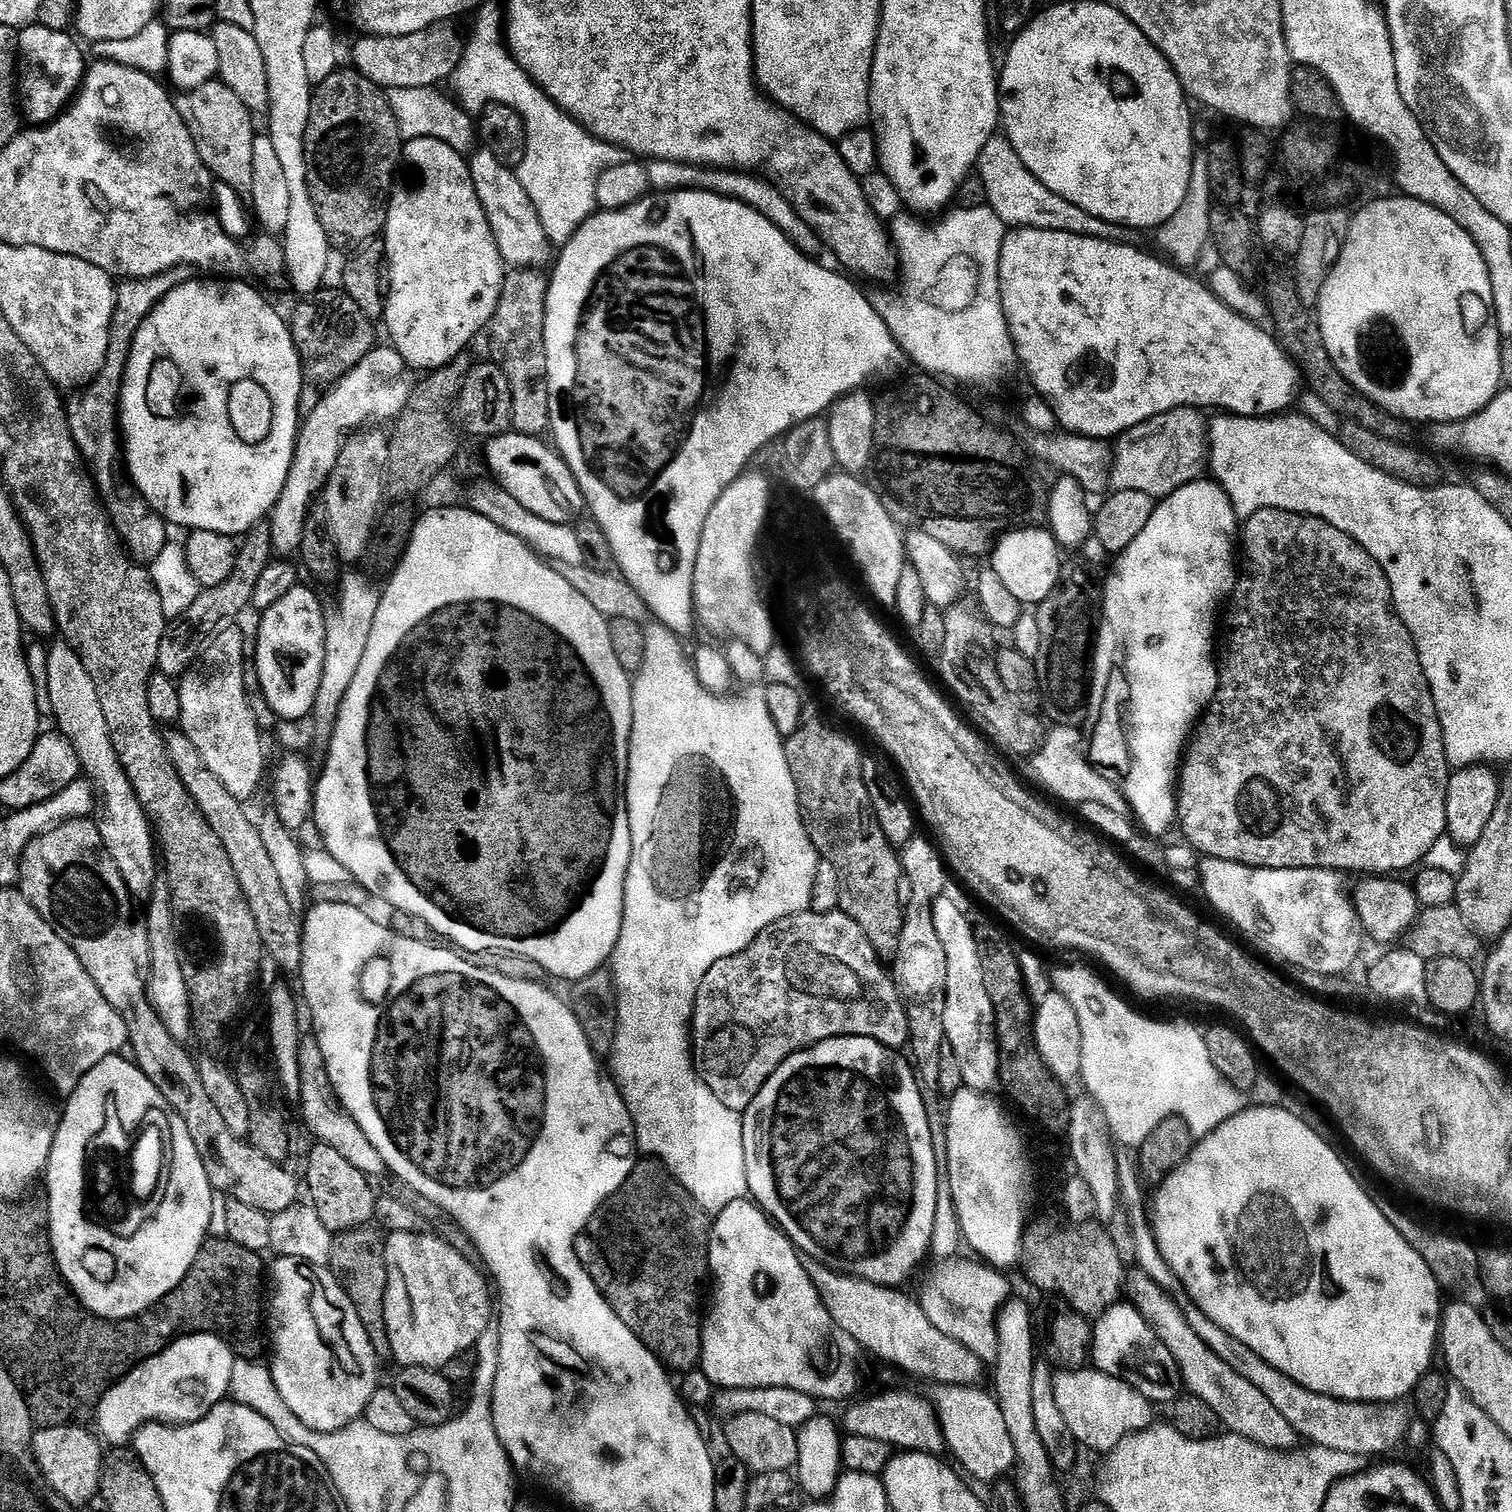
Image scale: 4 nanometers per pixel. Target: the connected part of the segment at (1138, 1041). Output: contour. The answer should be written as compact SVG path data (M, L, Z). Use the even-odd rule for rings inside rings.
M1060 968L1057 972L1051 973L1050 984L1055 991L1062 994L1062 998L1066 998L1066 1002L1070 1002L1070 1006L1074 1006L1074 1014L1078 1014L1078 1022L1082 1026L1082 1074L1080 1075L1082 1088L1085 1088L1096 1099L1095 1107L1098 1109L1103 1123L1119 1145L1122 1143L1126 1147L1132 1148L1128 1150L1139 1149L1140 1145L1150 1138L1150 1134L1154 1134L1154 1130L1158 1130L1158 1126L1162 1126L1164 1122L1174 1118L1184 1120L1193 1137L1203 1138L1218 1126L1222 1126L1222 1122L1226 1122L1244 1111L1246 1107L1245 1093L1239 1092L1234 1086L1230 1086L1230 1082L1226 1082L1226 1078L1222 1078L1222 1074L1216 1069L1210 1058L1210 1050L1204 1041L1205 1033L1203 1031L1199 1032L1198 1029L1191 1028L1188 1024L1163 1024L1160 1020L1147 1020L1146 1017L1139 1016L1126 1001L1119 1000L1088 968Z

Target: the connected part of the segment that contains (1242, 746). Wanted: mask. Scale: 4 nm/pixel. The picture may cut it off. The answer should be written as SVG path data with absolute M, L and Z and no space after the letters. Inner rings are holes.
M1263 508L1243 521L1242 571L1236 581L1236 590L1231 597L1230 607L1227 612L1229 636L1228 641L1224 644L1224 660L1222 656L1218 664L1220 669L1220 689L1216 692L1216 699L1209 704L1207 712L1204 713L1199 721L1198 727L1194 732L1194 739L1187 745L1186 759L1183 761L1178 773L1178 828L1184 831L1185 838L1183 839L1193 846L1201 857L1213 856L1214 858L1229 860L1235 864L1245 864L1251 868L1273 868L1274 870L1329 868L1330 871L1341 874L1364 872L1360 874L1367 874L1372 878L1388 878L1393 874L1404 874L1400 872L1406 871L1407 868L1413 867L1412 869L1415 869L1417 866L1423 865L1428 859L1430 850L1434 847L1434 842L1438 842L1438 838L1442 838L1448 830L1448 823L1446 822L1446 790L1448 789L1450 765L1446 754L1446 746L1444 745L1442 726L1438 718L1438 710L1434 706L1434 698L1430 690L1430 682L1422 670L1422 662L1420 661L1414 638L1407 626L1404 625L1399 614L1396 613L1396 609L1392 606L1390 582L1386 578L1382 566L1378 566L1378 562L1374 562L1374 558L1370 558L1368 551L1358 542L1354 542L1354 538L1350 538L1350 534L1338 530L1338 526L1330 526L1330 522L1326 522L1322 518L1303 516L1297 512L1287 512L1277 508Z

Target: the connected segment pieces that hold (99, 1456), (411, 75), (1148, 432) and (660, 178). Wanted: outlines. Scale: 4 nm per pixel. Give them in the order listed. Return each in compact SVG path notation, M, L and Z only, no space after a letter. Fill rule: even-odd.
M58 1426L39 1429L32 1438L32 1457L40 1467L40 1475L44 1477L45 1484L73 1506L88 1504L92 1499L95 1501L100 1494L106 1452L101 1441L95 1435L92 1437L88 1431L84 1426Z
M447 23L427 28L418 34L405 36L361 35L356 44L354 67L382 89L435 88L443 85L460 65L462 42L460 36Z
M1175 408L1129 428L1114 444L1114 463L1110 484L1115 491L1138 490L1154 498L1174 494L1201 475L1199 464L1208 455L1208 426L1205 413L1198 408Z
M651 160L647 161L646 167L648 175L651 176L651 187L656 190L667 190L669 192L682 192L685 190L695 190L697 192L713 192L719 196L729 196L731 200L742 202L754 210L758 210L774 226L778 226L792 239L792 243L800 252L805 252L807 256L820 258L825 255L826 245L824 239L794 210L791 202L780 193L771 179L760 174L753 174L748 170L709 170L704 166L695 164L681 164L678 160ZM760 186L769 186L760 188Z

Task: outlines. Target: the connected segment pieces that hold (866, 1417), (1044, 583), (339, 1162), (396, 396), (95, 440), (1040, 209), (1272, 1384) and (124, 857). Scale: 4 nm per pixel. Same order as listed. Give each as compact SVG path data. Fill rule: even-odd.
M884 1392L881 1396L872 1396L869 1400L857 1399L857 1404L849 1403L844 1412L842 1428L849 1436L858 1438L878 1438L896 1450L925 1452L928 1456L943 1457L946 1441L941 1417L932 1409L932 1404L916 1392Z
M1043 527L1022 528L1005 532L991 553L991 567L998 572L1006 587L1024 606L1039 606L1060 582L1062 549L1053 538L1051 531Z
M319 1142L313 1143L313 1145L312 1153L308 1156L306 1192L312 1195L310 1204L315 1208L318 1218L322 1218L324 1225L334 1234L371 1225L376 1219L376 1201L378 1199L378 1192L372 1189L373 1181L366 1174L362 1174L362 1170L358 1170L358 1166L353 1166L346 1158L342 1158L342 1154L338 1154L338 1150L334 1150L334 1146L326 1146Z
M377 346L373 348L370 354L366 354L366 358L362 358L362 362L358 362L358 366L354 366L342 379L331 385L321 395L325 396L313 406L312 413L309 416L307 413L303 417L300 425L300 435L296 437L294 462L290 468L286 486L270 513L272 546L277 553L288 554L284 552L293 552L294 554L299 551L308 512L317 496L323 491L324 485L328 483L334 466L338 466L338 458L342 454L349 437L365 426L384 426L380 424L386 423L387 420L389 422L395 421L399 417L400 411L408 405L408 399L412 397L414 391L414 380L411 380L408 375L410 375L410 369L407 362L402 358L402 354L398 354L396 349L391 346L385 346L385 348Z
M175 268L160 276L151 276L145 280L130 280L123 285L122 295L116 304L116 313L112 319L112 347L108 349L108 361L104 370L83 393L80 404L71 405L70 419L72 433L76 443L86 446L86 460L93 473L112 472L116 463L122 460L122 432L118 427L118 397L120 386L124 383L124 369L128 366L128 354L132 350L138 330L144 320L155 310L161 300L178 286L193 279L194 272L190 268Z
M1003 135L993 136L980 155L978 165L978 177L986 186L987 207L1002 218L1002 222L1009 229L1037 228L1038 230L1058 230L1066 234L1078 234L1079 236L1093 236L1099 240L1121 239L1121 225L1111 224L1102 218L1094 218L1094 214L1086 214L1082 206L1074 206L1074 202L1066 202L1066 198L1058 198L1018 158L1014 146Z
M1188 1302L1182 1309L1194 1334L1198 1334L1198 1338L1202 1338L1202 1342L1206 1342L1206 1346L1210 1346L1210 1350L1214 1350L1214 1354L1218 1354L1218 1358L1222 1358L1222 1362L1230 1366L1230 1370L1238 1370L1238 1374L1242 1374L1246 1382L1251 1382L1255 1388L1262 1390L1262 1394L1266 1394L1266 1399L1278 1409L1278 1414L1282 1414L1282 1418L1286 1418L1286 1422L1294 1426L1297 1437L1304 1439L1305 1436L1308 1439L1305 1441L1309 1445L1326 1450L1343 1450L1345 1454L1371 1458L1390 1451L1396 1443L1400 1444L1403 1441L1410 1416L1400 1409L1399 1403L1363 1404L1335 1400L1326 1394L1314 1394L1314 1390L1298 1386L1294 1378L1286 1378L1286 1374L1274 1370L1270 1362L1258 1358L1258 1354L1254 1354L1250 1346L1238 1342L1238 1338L1222 1330L1222 1326L1214 1323L1198 1305Z
M66 642L51 645L48 648L48 668L50 677L50 706L54 706L54 723L60 735L65 736L74 746L74 750L80 759L81 769L90 775L93 785L98 786L99 795L102 797L102 812L104 808L104 820L99 821L100 833L114 858L118 862L118 870L122 878L128 884L128 891L133 897L147 897L151 893L156 880L156 854L158 858L158 848L152 845L154 842L154 828L150 823L150 817L140 805L140 799L132 789L132 784L128 780L128 773L120 765L120 756L114 750L110 730L106 722L106 714L102 714L102 702L98 698L98 686L94 686L94 678L90 678L90 670L82 662L82 658Z

